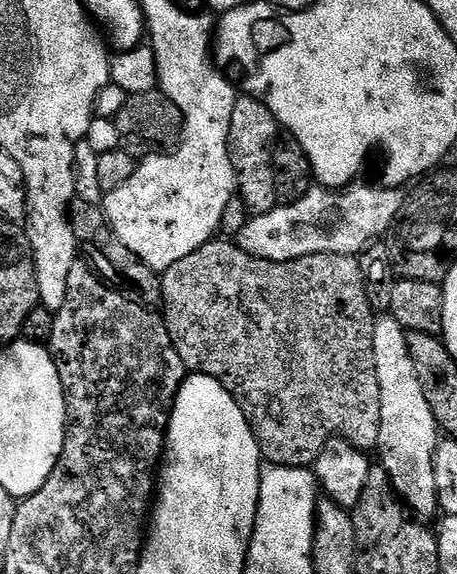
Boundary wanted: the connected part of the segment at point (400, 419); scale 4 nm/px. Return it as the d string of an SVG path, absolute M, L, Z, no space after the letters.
M390 316L376 317L373 328L373 360L381 384L381 436L377 447L378 465L385 468L391 486L395 489L395 495L407 507L408 511L416 519L431 520L427 518L440 513L437 476L435 475L435 451L439 449L441 431L433 416L433 408L429 408L429 400L425 400L425 392L421 392L421 380L417 380L413 359L409 357L407 331L401 324L397 324L395 318Z

